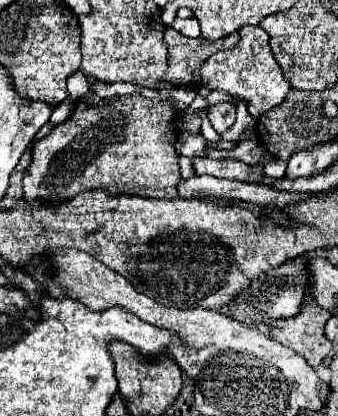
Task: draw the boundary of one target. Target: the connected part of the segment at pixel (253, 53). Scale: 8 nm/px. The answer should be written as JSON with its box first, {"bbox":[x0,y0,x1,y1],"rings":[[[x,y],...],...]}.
{"bbox":[202,26,290,118],"rings":[[[242,26],[238,34],[240,42],[234,48],[216,52],[212,58],[204,62],[202,84],[210,90],[222,90],[226,94],[236,94],[244,98],[248,102],[250,114],[254,114],[254,118],[260,118],[266,110],[278,106],[278,102],[286,98],[290,84],[284,80],[282,70],[272,56],[268,34],[260,26]]]}

